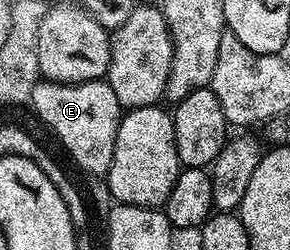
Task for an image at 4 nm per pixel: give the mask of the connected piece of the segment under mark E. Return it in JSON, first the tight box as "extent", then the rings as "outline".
{"extent":[30,79,122,177],"outline":[[[91,79],[88,83],[37,82],[32,90],[30,107],[56,134],[56,139],[68,150],[75,166],[82,171],[101,177],[107,176],[110,161],[114,161],[114,141],[118,137],[118,125],[122,108],[114,89],[107,81]]]}

